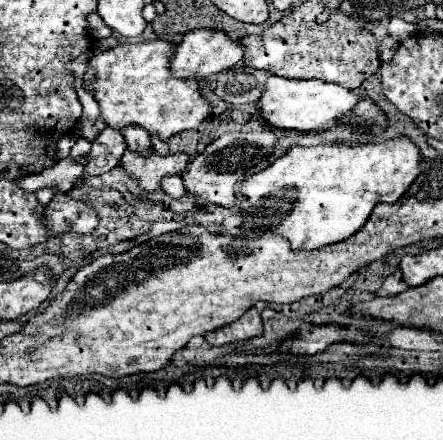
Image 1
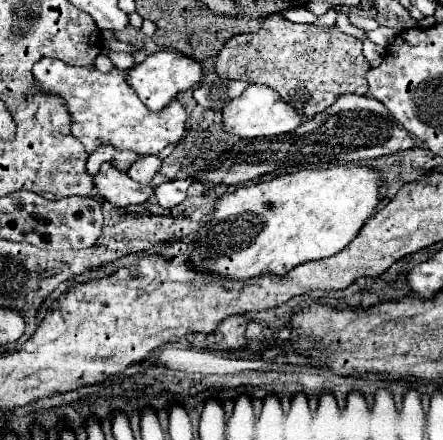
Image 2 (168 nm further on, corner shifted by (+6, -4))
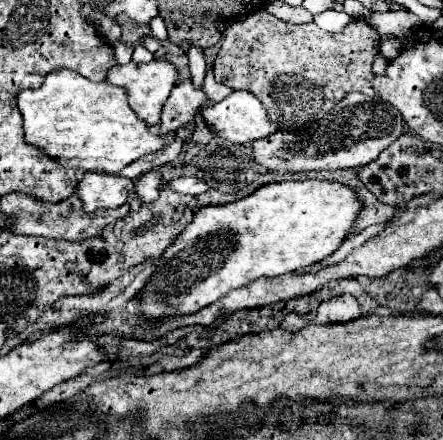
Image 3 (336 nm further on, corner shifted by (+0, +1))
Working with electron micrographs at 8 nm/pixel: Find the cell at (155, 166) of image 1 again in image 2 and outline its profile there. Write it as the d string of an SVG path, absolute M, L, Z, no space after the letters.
M111 163L101 165L99 173L93 177L93 187L105 201L121 209L129 205L141 205L153 195L153 185L133 183L127 173L117 171Z

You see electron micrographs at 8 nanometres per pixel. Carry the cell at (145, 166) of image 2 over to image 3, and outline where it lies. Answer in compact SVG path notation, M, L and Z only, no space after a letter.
M149 170L135 178L135 192L139 194L141 202L153 202L159 196L159 184L161 184L161 172Z

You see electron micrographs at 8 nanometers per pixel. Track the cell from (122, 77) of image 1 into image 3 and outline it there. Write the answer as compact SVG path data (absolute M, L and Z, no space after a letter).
M69 68L47 74L43 86L37 90L19 92L17 106L25 120L25 140L49 156L59 158L65 166L83 172L117 174L123 166L143 154L161 150L173 140L173 136L155 134L155 128L143 124L143 120L131 112L125 88L107 84L107 80L91 82Z

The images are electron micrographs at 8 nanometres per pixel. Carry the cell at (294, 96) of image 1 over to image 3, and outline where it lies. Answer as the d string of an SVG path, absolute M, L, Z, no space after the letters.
M235 90L233 94L229 94L227 98L223 98L217 104L209 104L201 108L203 118L207 120L207 124L225 140L233 142L233 144L247 144L259 138L265 138L273 132L279 130L279 126L275 126L275 122L269 120L267 116L267 108L263 108L263 102L253 96L253 92L247 90Z

